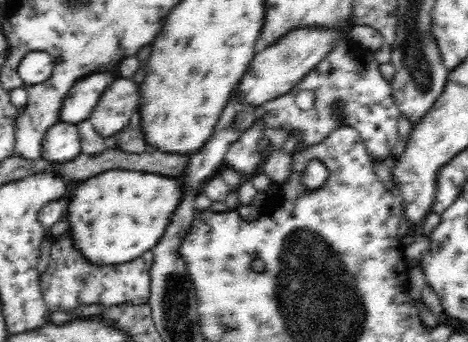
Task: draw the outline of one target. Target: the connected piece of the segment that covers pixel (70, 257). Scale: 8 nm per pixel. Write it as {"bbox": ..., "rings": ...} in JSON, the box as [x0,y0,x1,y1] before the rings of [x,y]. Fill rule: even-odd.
{"bbox":[39,231,153,311],"rings":[[[67,231],[50,246],[49,265],[39,278],[42,296],[51,311],[73,311],[81,304],[112,307],[118,307],[123,302],[143,304],[151,294],[150,268],[153,261],[153,253],[149,250],[125,264],[93,266],[73,248],[72,238]]]}

